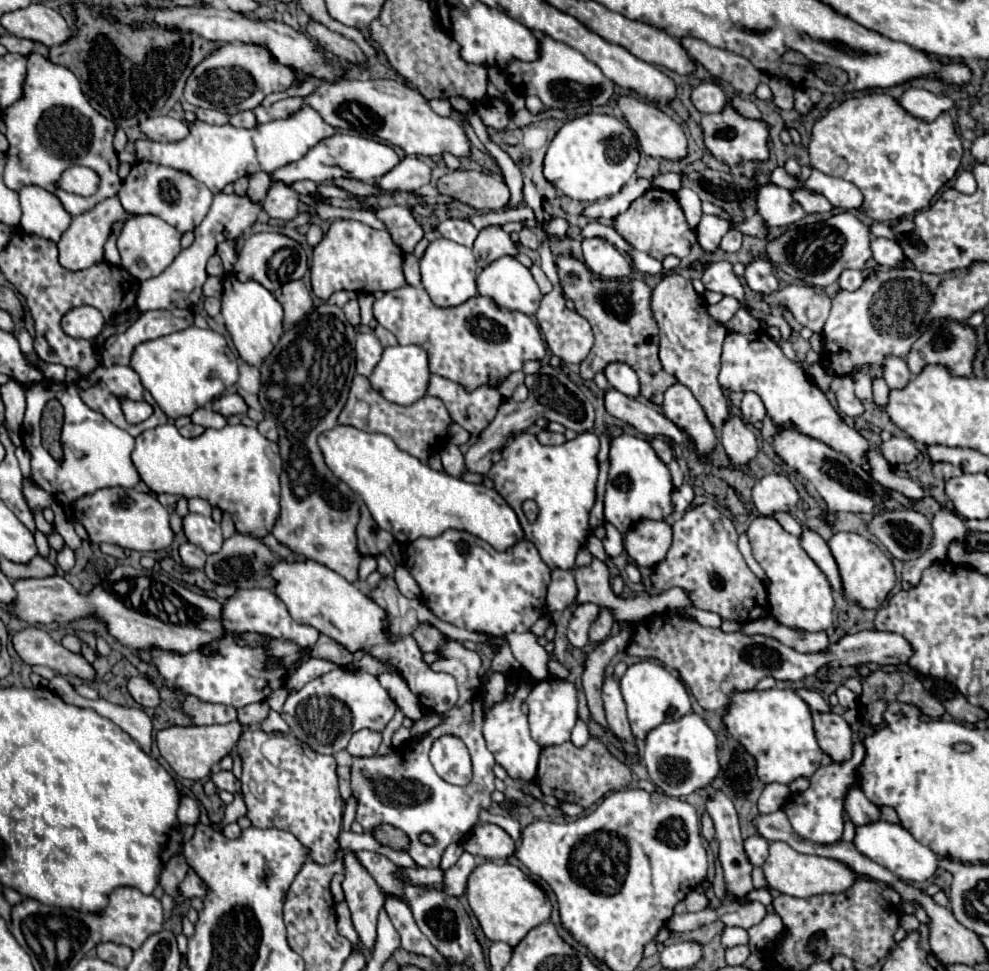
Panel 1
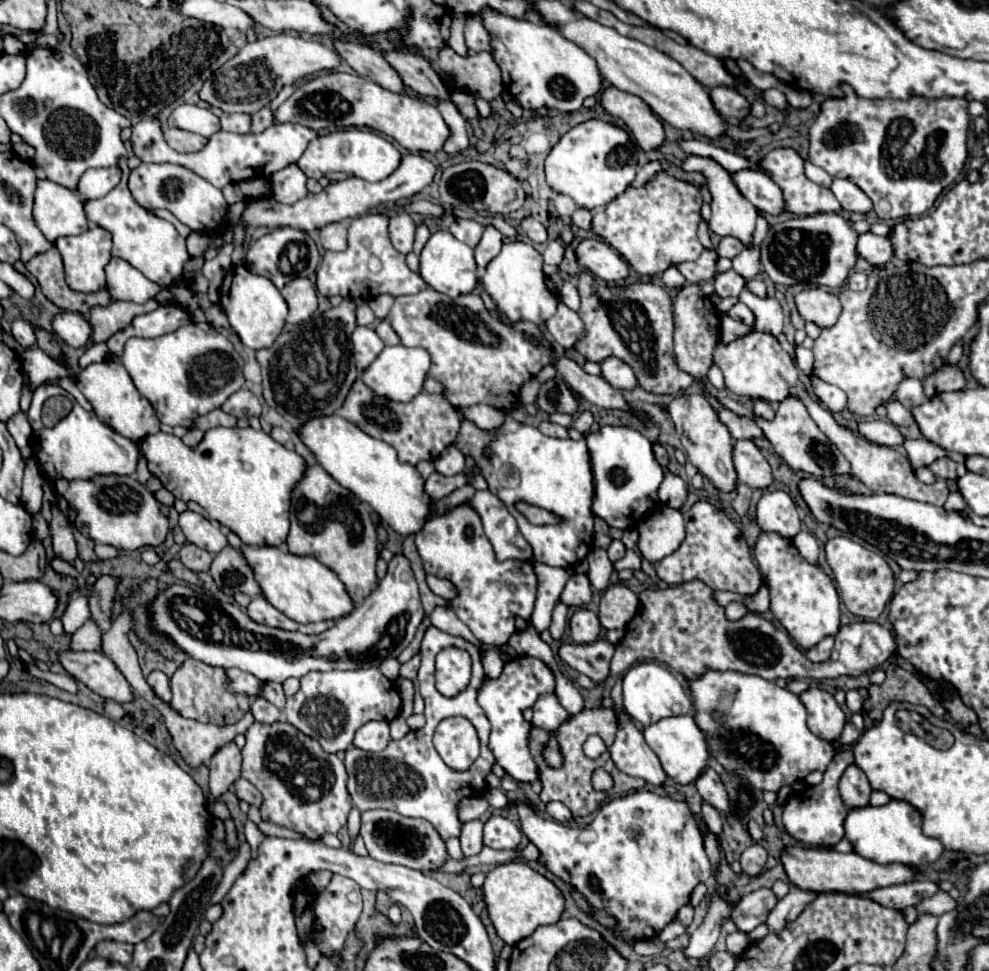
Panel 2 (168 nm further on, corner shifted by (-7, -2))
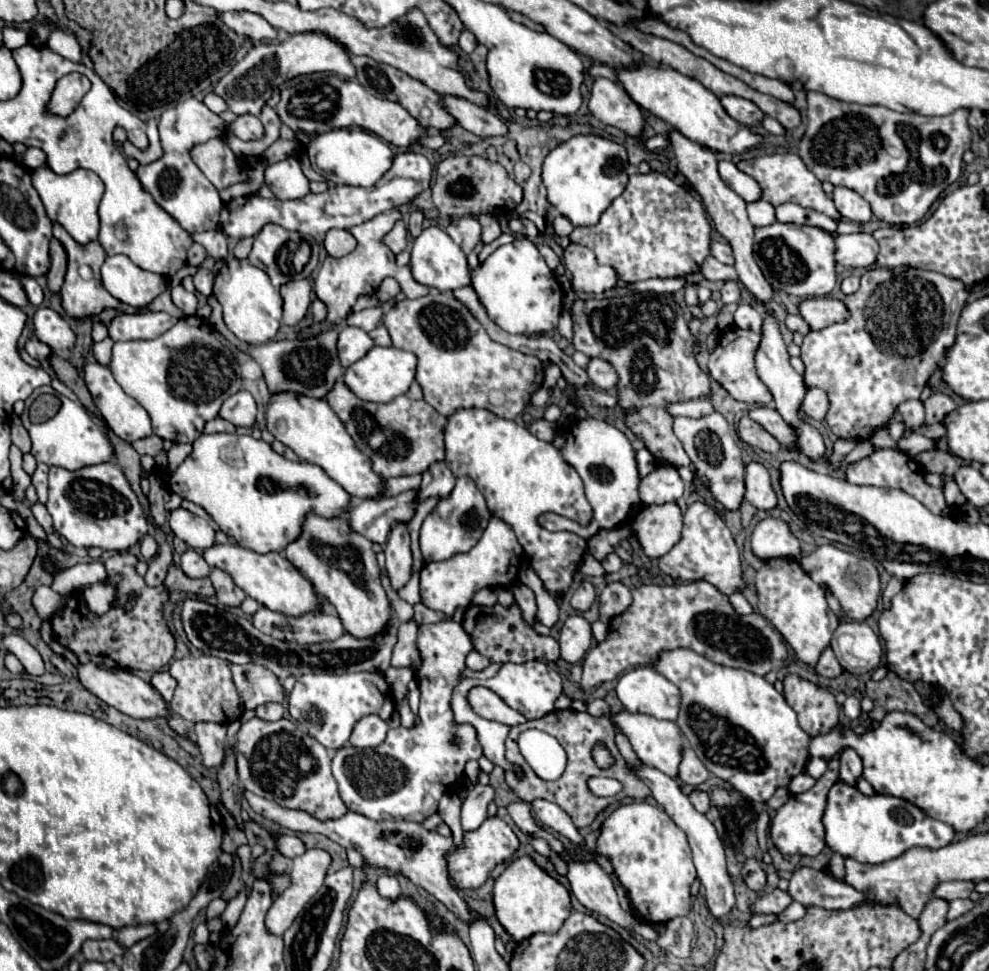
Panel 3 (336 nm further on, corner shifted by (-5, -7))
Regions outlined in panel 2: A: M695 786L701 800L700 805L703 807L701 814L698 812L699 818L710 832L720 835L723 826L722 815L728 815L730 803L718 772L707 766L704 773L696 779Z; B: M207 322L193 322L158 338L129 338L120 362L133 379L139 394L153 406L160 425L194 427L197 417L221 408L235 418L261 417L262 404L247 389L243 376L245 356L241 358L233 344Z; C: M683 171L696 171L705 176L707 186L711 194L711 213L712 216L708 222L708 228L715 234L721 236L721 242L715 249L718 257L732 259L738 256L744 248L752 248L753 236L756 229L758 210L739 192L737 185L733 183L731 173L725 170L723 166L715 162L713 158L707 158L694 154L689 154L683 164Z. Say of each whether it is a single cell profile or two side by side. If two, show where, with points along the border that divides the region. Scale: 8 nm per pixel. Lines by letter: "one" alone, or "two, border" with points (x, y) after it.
A: two, border (701, 801), (707, 801), (722, 814)
B: two, border (245, 386), (237, 389), (220, 407)
C: two, border (721, 237), (726, 235), (735, 237), (744, 247)

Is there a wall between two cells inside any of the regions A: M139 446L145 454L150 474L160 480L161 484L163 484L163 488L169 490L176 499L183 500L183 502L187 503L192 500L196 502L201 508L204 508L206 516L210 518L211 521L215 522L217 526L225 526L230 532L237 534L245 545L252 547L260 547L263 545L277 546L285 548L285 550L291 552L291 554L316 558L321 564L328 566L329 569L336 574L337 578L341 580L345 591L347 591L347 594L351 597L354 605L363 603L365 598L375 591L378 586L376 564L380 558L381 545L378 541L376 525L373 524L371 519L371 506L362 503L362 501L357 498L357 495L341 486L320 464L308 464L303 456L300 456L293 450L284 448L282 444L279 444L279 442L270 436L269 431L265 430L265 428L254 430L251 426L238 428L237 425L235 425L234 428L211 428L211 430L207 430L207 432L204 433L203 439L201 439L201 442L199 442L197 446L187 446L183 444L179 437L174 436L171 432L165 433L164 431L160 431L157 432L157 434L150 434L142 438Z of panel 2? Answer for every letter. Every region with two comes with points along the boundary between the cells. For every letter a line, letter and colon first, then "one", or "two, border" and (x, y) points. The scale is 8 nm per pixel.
A: two, border (308, 464), (291, 494), (289, 530), (286, 535), (285, 547)

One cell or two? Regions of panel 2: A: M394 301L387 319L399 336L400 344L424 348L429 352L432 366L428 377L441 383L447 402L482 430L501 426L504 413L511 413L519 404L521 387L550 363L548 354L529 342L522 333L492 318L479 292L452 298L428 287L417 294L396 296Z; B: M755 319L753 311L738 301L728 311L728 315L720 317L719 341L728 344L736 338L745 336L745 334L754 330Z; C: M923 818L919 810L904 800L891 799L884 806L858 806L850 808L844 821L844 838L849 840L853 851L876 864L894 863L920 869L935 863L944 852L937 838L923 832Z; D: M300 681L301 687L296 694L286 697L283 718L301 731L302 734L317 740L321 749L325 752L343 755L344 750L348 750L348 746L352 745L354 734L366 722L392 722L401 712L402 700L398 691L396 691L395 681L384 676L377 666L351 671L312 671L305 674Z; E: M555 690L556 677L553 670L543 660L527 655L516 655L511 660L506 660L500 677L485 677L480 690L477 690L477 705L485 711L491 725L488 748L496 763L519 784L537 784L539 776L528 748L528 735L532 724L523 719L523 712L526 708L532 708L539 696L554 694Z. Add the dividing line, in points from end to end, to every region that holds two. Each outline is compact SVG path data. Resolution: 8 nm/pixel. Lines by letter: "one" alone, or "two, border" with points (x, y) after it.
A: two, border (458, 410), (476, 403), (485, 403), (504, 412)
B: two, border (728, 316), (741, 321), (753, 327)
C: one
D: one
E: one

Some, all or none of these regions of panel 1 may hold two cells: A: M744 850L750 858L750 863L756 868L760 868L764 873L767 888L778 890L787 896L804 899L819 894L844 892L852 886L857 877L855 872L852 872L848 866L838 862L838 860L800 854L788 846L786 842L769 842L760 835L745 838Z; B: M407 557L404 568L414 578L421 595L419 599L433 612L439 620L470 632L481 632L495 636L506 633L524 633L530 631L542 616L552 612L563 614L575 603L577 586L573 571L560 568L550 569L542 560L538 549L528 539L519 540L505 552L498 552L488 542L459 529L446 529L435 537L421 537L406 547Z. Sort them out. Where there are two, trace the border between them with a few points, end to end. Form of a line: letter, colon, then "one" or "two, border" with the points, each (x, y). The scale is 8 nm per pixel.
A: two, border (771, 842), (768, 847), (768, 854), (761, 867)
B: two, border (551, 569), (545, 600), (545, 607), (548, 613)

